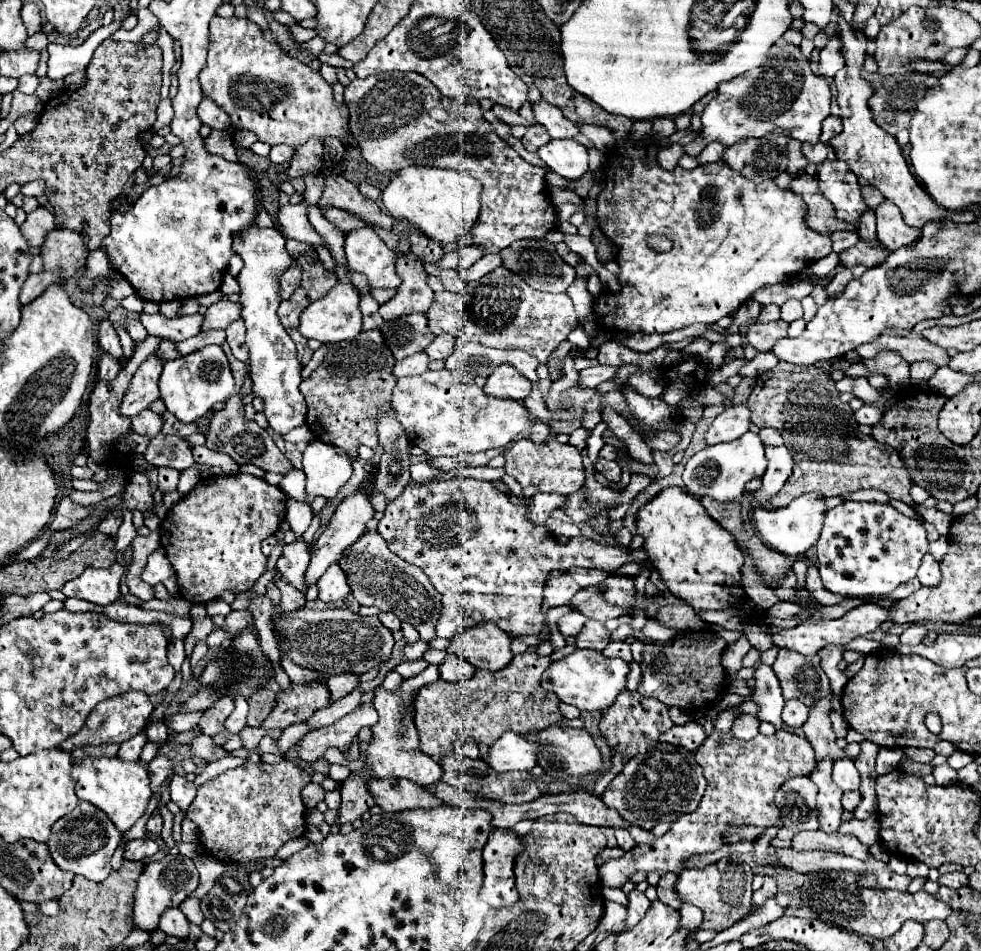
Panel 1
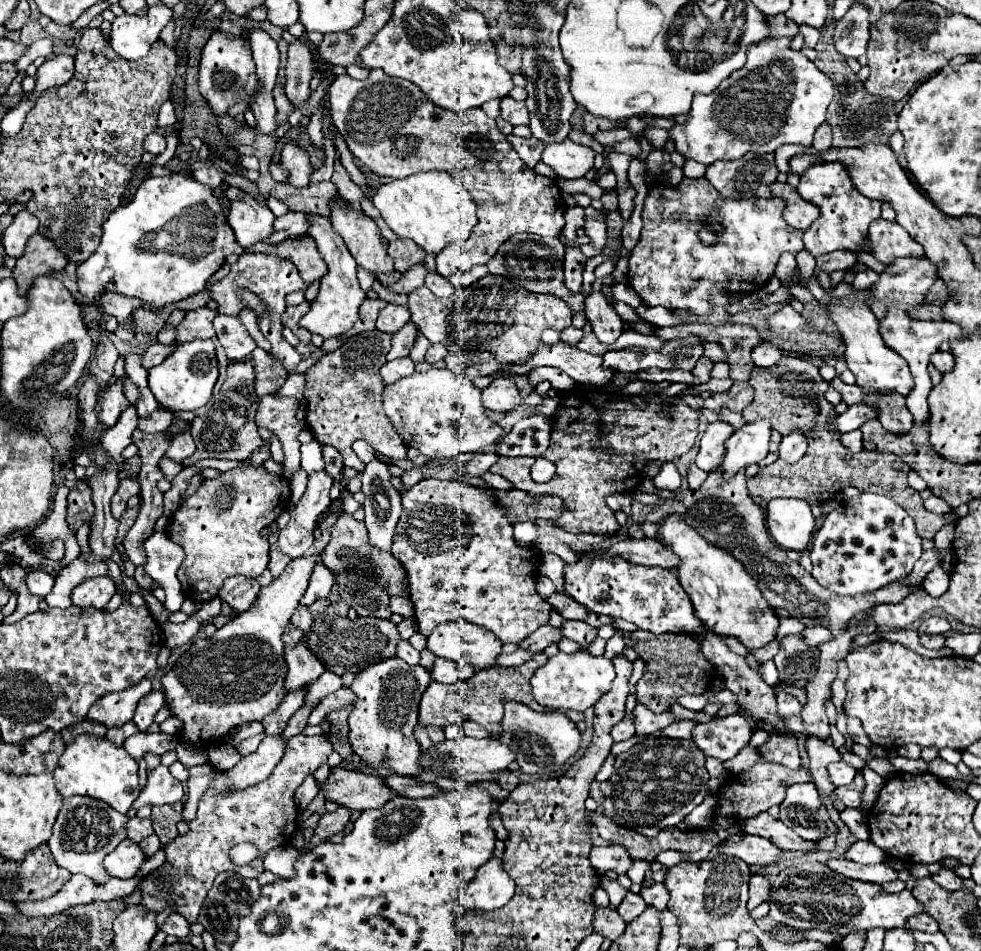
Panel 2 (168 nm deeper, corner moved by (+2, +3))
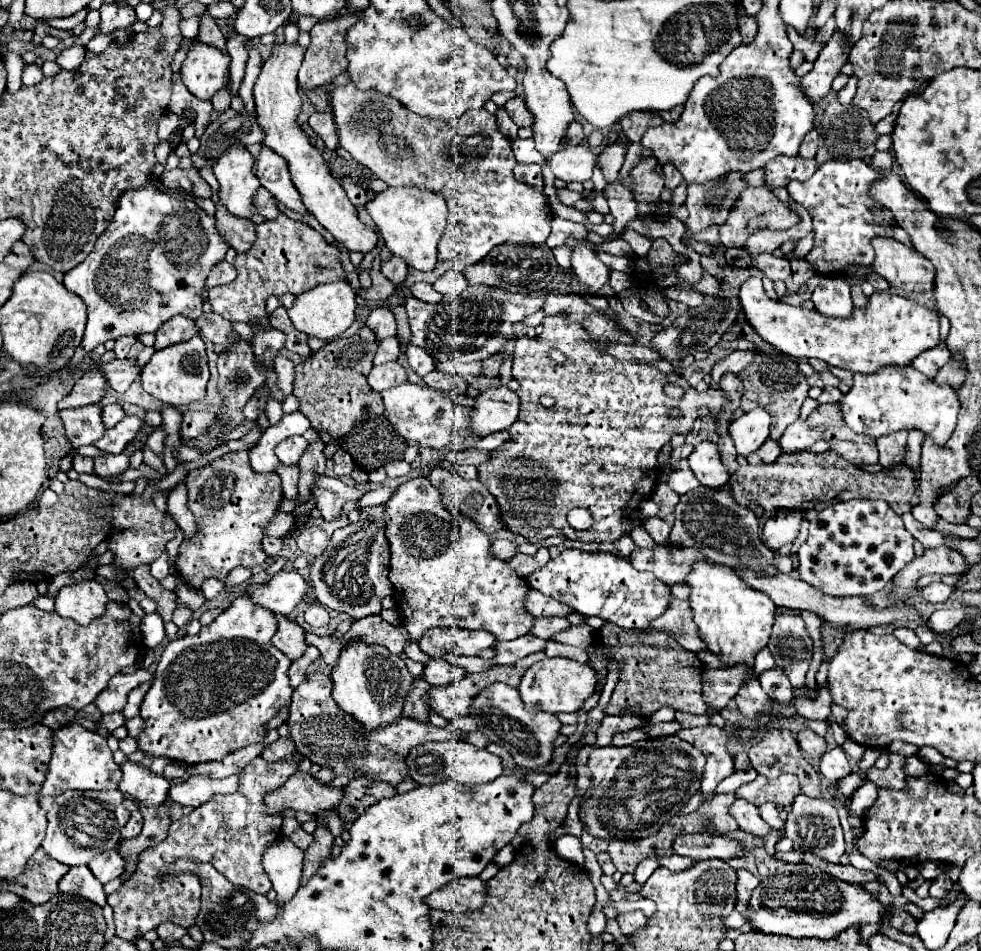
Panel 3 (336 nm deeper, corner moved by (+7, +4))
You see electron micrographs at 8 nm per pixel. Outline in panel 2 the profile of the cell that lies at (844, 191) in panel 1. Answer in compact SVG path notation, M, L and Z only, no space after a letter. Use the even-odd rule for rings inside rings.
M823 162L815 164L805 174L801 174L801 182L797 186L797 192L801 194L803 200L815 204L821 212L819 220L815 220L809 230L803 234L805 250L811 252L815 258L827 252L835 250L849 250L857 254L859 250L865 248L865 238L867 238L867 228L871 222L879 220L881 216L881 202L869 200L859 190L853 186L847 168L841 162Z

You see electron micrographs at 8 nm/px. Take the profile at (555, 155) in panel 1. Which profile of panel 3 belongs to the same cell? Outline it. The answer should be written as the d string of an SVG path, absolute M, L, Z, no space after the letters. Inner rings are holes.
M570 145L566 149L560 149L548 157L548 165L554 173L554 177L570 183L570 181L588 181L592 177L594 167L594 153L588 145Z

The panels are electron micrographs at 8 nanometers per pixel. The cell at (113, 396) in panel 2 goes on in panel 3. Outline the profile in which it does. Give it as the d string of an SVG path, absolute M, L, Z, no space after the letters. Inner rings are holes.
M84 405L80 409L64 409L60 411L60 417L64 421L66 435L74 447L80 445L92 445L104 435L104 423L102 423L102 405Z

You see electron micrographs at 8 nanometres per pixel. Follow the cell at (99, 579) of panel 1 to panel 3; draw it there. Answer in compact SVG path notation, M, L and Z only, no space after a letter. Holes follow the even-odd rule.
M90 579L60 589L56 597L56 613L74 619L80 625L90 625L104 613L106 603L108 597L102 583Z

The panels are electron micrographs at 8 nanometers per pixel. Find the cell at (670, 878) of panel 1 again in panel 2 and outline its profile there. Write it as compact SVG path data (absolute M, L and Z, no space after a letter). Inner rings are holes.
M653 884L653 886L641 890L641 898L649 906L655 906L657 910L665 910L667 908L667 900L669 900L669 892L665 890L663 884Z

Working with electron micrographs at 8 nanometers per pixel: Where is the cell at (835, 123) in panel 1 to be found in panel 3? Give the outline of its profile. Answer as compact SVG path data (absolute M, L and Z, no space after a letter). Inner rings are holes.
M812 129L806 137L804 137L804 143L800 147L800 155L810 159L810 157L816 157L816 151L818 151L818 133Z

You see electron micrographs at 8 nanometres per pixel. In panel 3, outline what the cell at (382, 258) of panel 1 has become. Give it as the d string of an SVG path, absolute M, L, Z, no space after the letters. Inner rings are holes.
M282 43L282 45L274 45L270 59L262 65L262 73L254 85L254 101L258 109L258 125L266 131L264 145L280 153L280 157L288 161L292 183L300 191L306 209L318 219L318 223L324 225L334 235L334 239L340 241L348 251L366 255L374 251L378 245L376 231L360 221L358 211L350 203L342 185L338 183L338 179L330 175L330 169L324 157L318 153L316 147L310 145L308 137L296 123L296 117L302 105L302 97L298 93L298 81L296 81L302 57L304 57L304 51L298 47L298 43L294 45Z

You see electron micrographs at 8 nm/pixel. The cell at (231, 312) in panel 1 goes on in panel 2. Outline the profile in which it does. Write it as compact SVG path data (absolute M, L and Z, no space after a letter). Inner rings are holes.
M207 306L187 312L183 322L177 326L175 342L185 344L197 338L215 338L215 330L213 330L215 316L217 316L217 310L211 310Z

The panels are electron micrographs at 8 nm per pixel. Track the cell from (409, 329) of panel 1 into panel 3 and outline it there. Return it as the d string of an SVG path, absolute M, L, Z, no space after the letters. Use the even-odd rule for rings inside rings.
M388 337L388 339L380 341L380 345L378 345L378 351L376 351L376 357L374 357L374 365L396 361L398 355L400 355L398 339L396 337Z

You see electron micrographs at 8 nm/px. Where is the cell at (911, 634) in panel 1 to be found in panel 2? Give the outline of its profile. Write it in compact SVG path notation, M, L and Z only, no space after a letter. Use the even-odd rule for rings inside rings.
M929 616L917 628L917 632L925 632L925 634L947 634L949 630L951 630L951 626L945 616Z

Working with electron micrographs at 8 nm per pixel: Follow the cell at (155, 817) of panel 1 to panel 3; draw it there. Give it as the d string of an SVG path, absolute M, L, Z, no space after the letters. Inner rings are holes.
M124 798L122 803L131 812L128 823L122 827L122 839L134 839L142 831L142 815L133 801Z

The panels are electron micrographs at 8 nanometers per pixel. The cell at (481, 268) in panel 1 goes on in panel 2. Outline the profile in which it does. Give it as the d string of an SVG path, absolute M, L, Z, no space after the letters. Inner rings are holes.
M477 266L473 270L467 270L467 272L457 272L449 278L449 282L457 288L457 290L463 290L471 284L475 284L477 280L481 280L483 276L487 276L487 266Z

